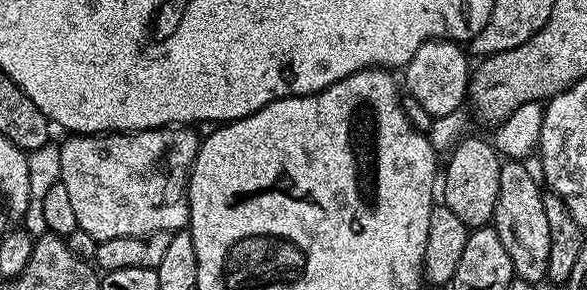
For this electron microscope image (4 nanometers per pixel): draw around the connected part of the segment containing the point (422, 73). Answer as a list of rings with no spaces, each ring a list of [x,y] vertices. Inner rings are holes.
[[[435,40],[420,44],[416,56],[404,67],[404,90],[409,97],[416,99],[436,120],[442,120],[454,114],[467,101],[470,89],[472,62],[467,51],[459,43]],[[467,58],[467,59],[466,59]]]

